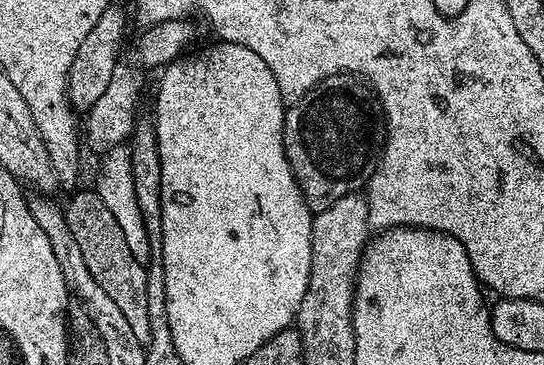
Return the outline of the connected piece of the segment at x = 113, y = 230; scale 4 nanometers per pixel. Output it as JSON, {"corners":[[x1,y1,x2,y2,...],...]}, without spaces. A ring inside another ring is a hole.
{"corners":[[92,188,78,191,68,206,65,205,64,216,71,234,81,249,82,260,85,261,90,276,94,277,94,282,102,288,102,292,121,309,122,316,129,321,134,336,140,343,147,345,150,336,146,295,147,267,134,258,118,220]]}

